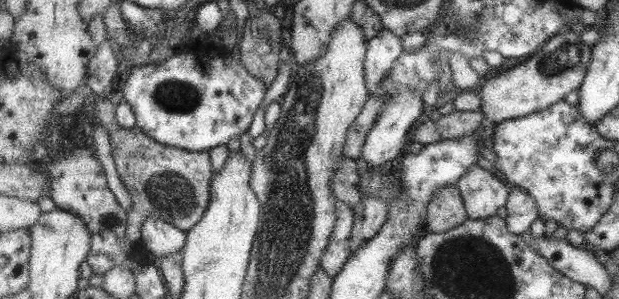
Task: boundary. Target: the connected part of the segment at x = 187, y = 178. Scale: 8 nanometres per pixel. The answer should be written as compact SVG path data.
M95 97L94 105L96 120L110 131L117 171L132 197L133 205L127 211L128 245L143 246L143 226L149 216L165 220L183 231L193 230L211 205L211 182L215 172L210 152L192 152L156 142L138 126L132 129L120 126L115 103Z

